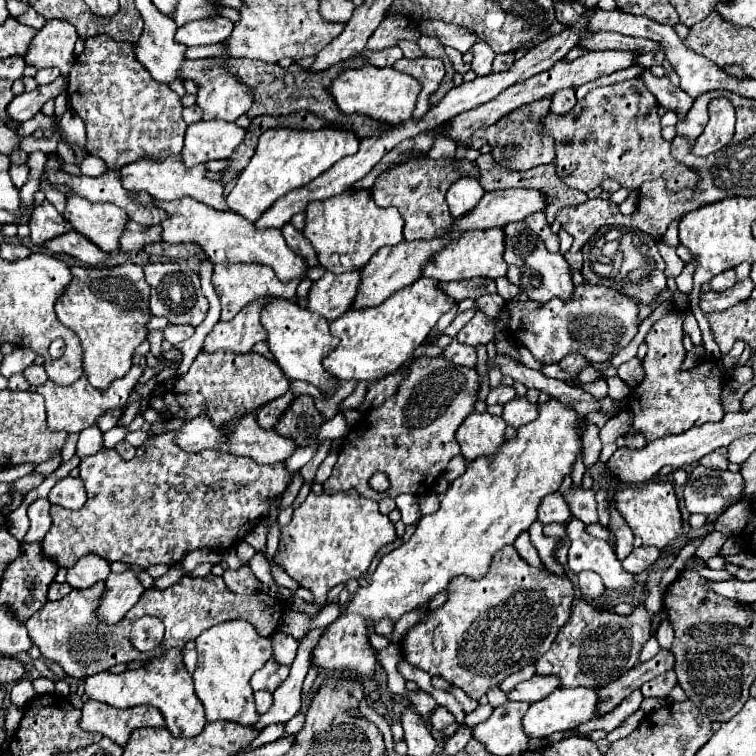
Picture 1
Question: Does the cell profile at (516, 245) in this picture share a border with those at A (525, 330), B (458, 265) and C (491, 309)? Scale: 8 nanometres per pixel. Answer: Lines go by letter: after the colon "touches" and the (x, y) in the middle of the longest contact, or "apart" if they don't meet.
A: touches (555, 297)
B: touches (504, 252)
C: apart

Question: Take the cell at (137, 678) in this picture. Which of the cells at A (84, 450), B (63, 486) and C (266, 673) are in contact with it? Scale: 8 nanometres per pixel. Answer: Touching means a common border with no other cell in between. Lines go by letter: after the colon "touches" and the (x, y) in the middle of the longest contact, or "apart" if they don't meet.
A: apart
B: apart
C: apart

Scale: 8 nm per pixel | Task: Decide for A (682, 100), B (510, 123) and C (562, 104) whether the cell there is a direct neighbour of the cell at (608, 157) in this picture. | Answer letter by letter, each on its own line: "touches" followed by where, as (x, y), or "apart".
A: touches (649, 89)
B: touches (551, 136)
C: touches (564, 114)

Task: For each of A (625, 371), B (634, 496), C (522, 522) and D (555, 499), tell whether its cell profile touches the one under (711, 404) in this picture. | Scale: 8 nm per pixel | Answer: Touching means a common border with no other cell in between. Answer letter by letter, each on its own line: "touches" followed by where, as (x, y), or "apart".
A: touches (642, 378)
B: apart
C: apart
D: apart

